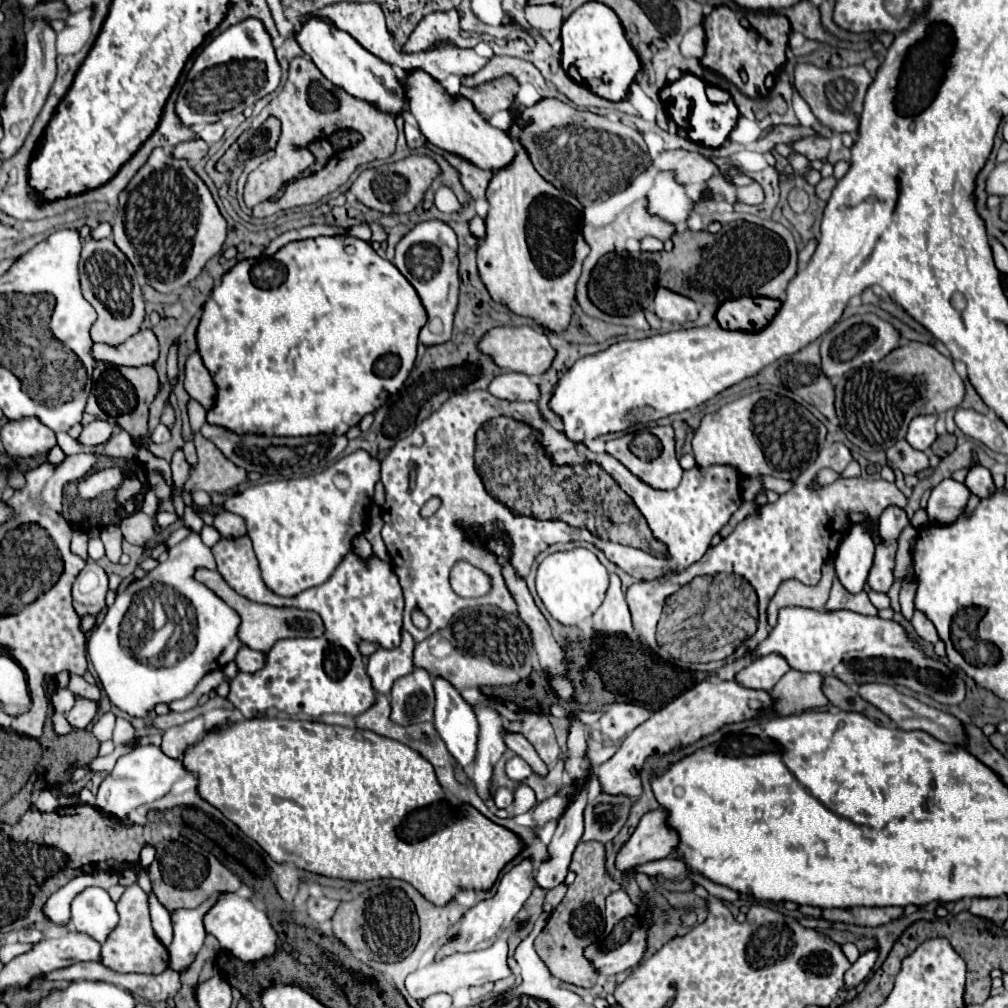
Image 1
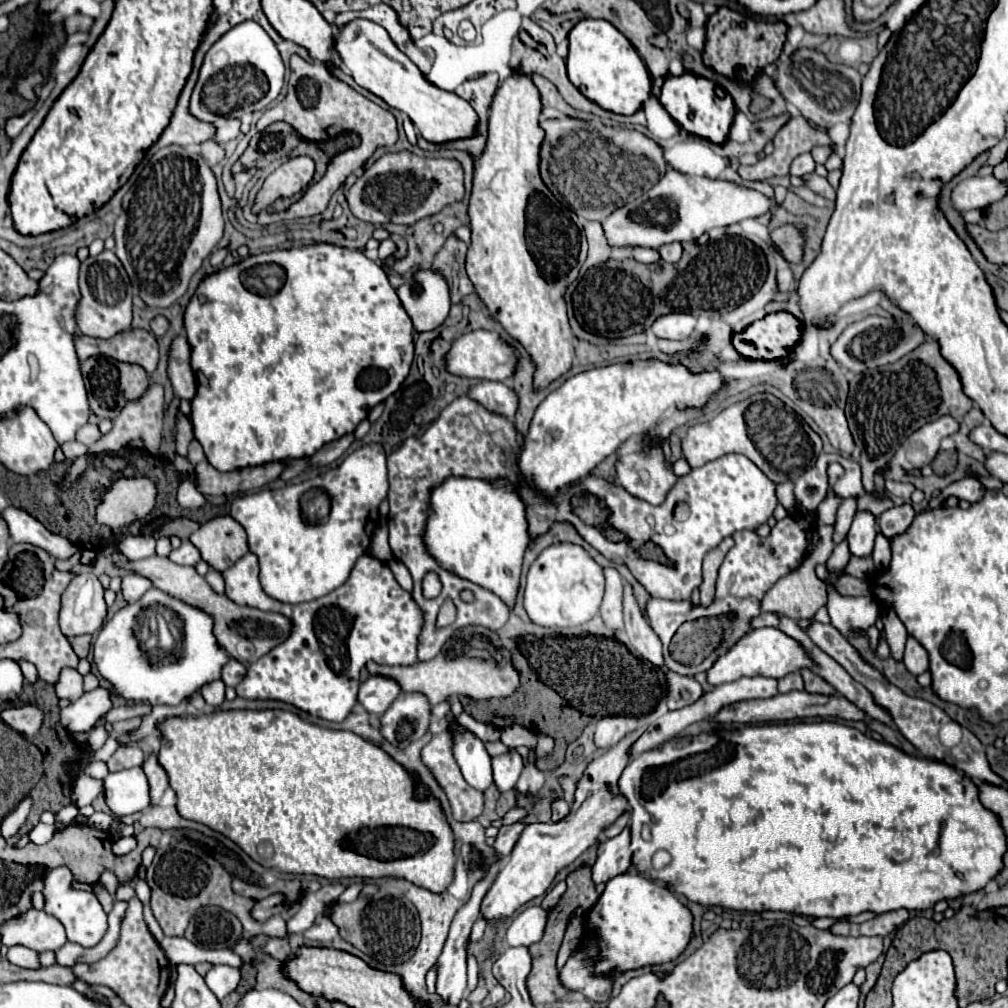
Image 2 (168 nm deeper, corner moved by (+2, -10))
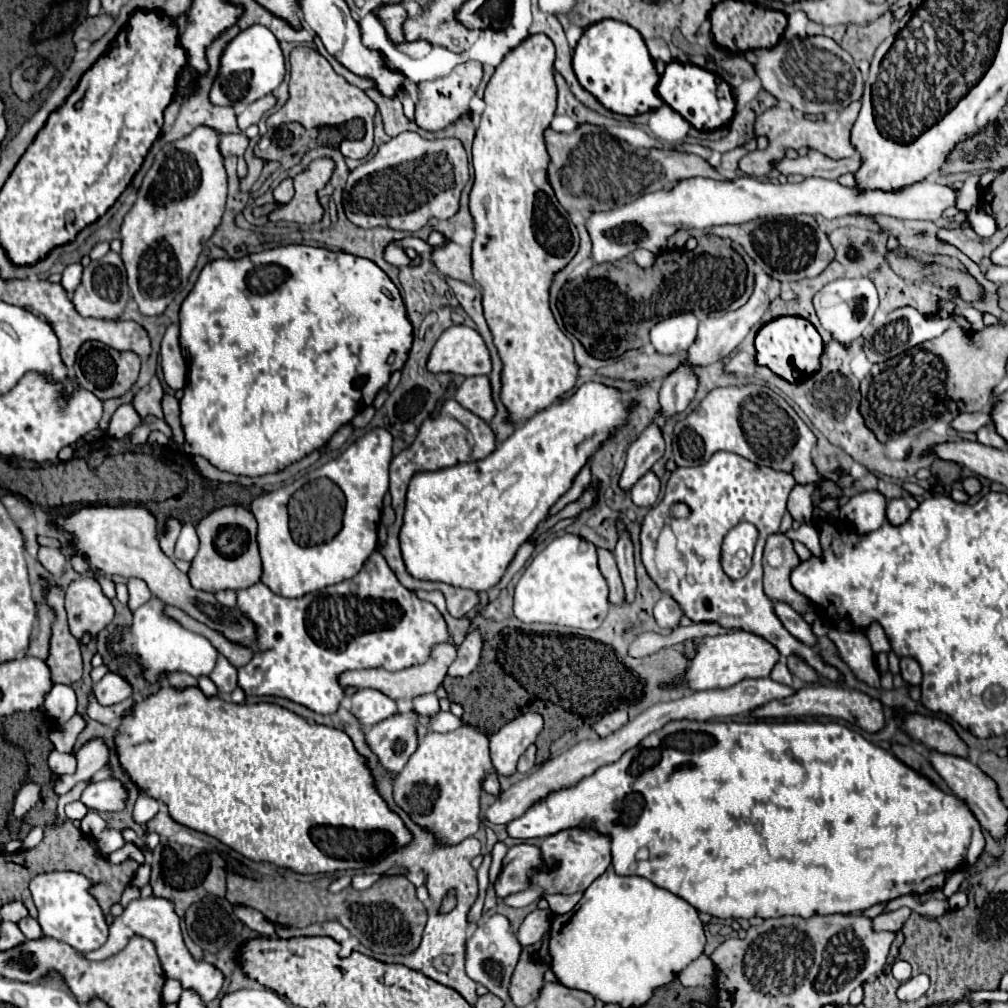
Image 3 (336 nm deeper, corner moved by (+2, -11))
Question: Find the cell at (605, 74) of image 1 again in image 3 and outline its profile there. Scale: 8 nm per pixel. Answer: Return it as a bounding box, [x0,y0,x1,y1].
[572,19,664,117]

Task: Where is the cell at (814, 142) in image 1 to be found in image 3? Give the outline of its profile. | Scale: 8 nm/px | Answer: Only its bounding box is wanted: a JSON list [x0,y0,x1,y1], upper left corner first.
[740,101,860,177]

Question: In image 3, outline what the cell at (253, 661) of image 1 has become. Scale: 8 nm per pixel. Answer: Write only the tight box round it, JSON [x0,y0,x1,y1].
[208,657,238,697]

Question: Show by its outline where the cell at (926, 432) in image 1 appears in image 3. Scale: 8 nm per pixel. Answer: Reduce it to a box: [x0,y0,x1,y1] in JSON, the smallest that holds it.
[952,411,992,433]

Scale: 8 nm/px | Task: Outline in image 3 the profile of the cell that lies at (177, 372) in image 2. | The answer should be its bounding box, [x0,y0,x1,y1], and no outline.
[160,323,186,389]

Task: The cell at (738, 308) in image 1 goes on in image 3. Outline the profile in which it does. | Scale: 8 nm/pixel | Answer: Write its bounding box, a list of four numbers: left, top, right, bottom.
[756,317,824,383]

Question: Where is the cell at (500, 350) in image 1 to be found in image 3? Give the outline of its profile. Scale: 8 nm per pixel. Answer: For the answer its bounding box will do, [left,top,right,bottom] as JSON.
[428,325,490,375]

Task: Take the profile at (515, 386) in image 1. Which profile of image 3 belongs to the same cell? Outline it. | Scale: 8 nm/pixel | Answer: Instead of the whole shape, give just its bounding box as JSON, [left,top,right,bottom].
[454,375,496,423]

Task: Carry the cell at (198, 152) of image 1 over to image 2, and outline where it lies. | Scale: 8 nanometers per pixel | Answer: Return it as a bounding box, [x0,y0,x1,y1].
[200,140,224,166]

